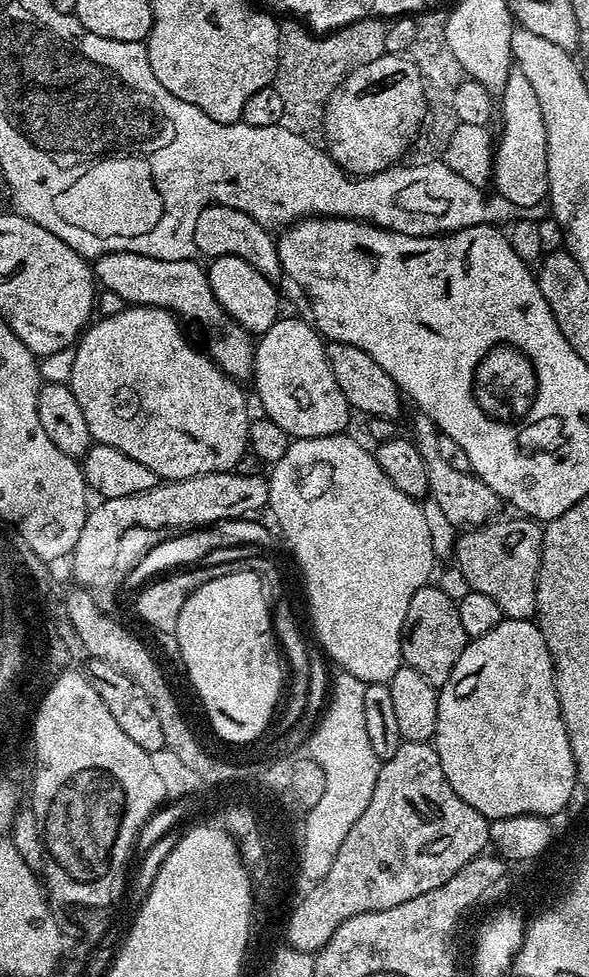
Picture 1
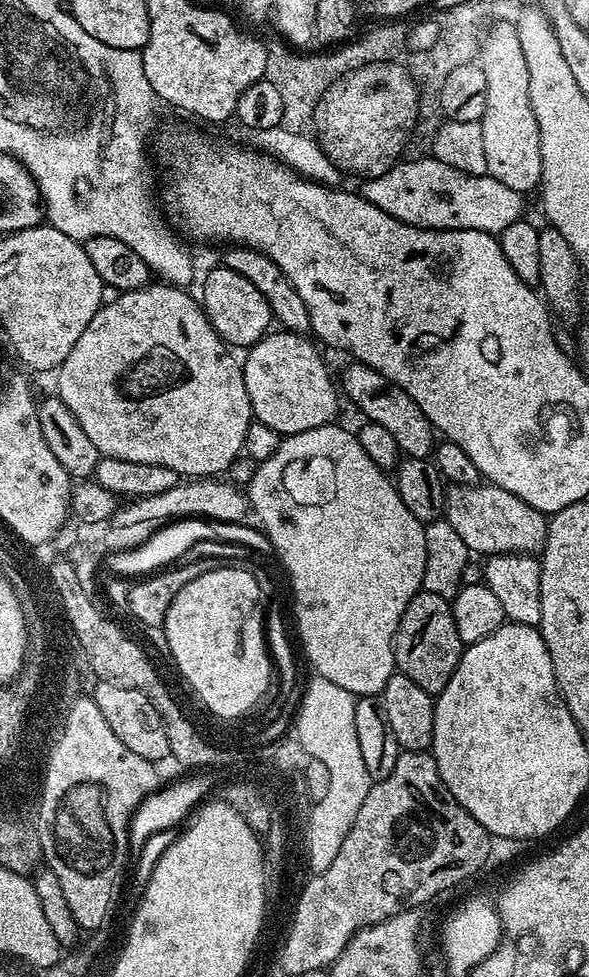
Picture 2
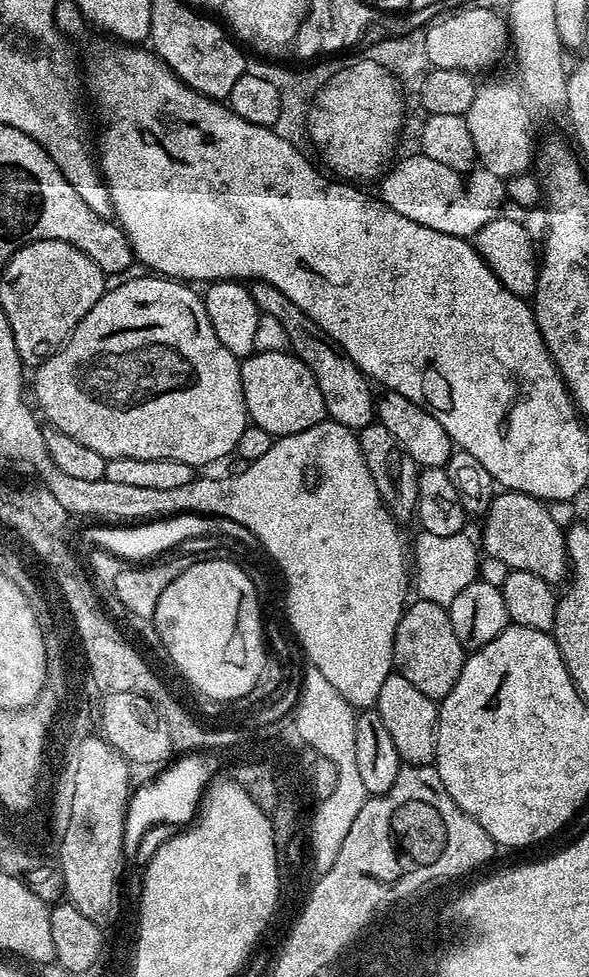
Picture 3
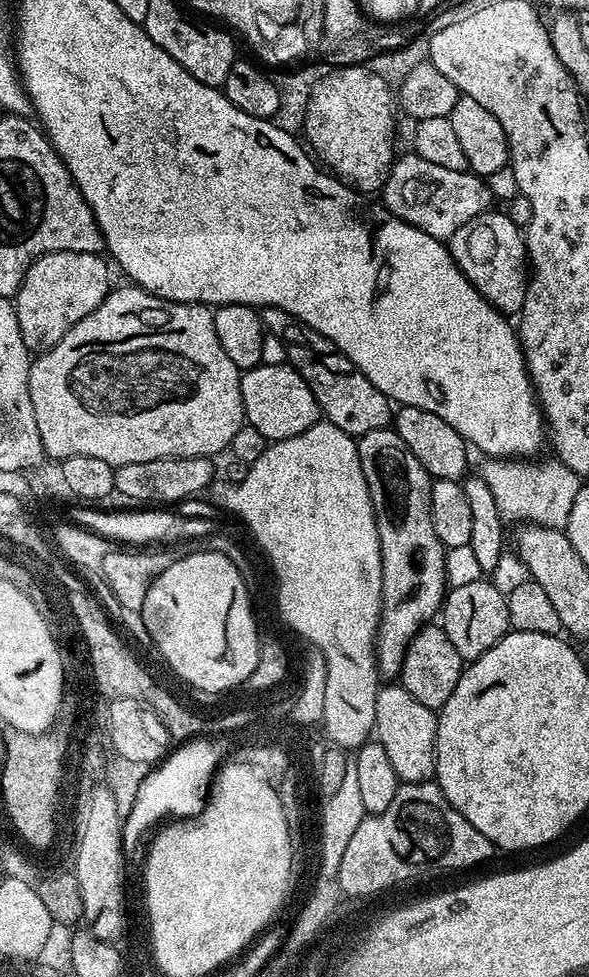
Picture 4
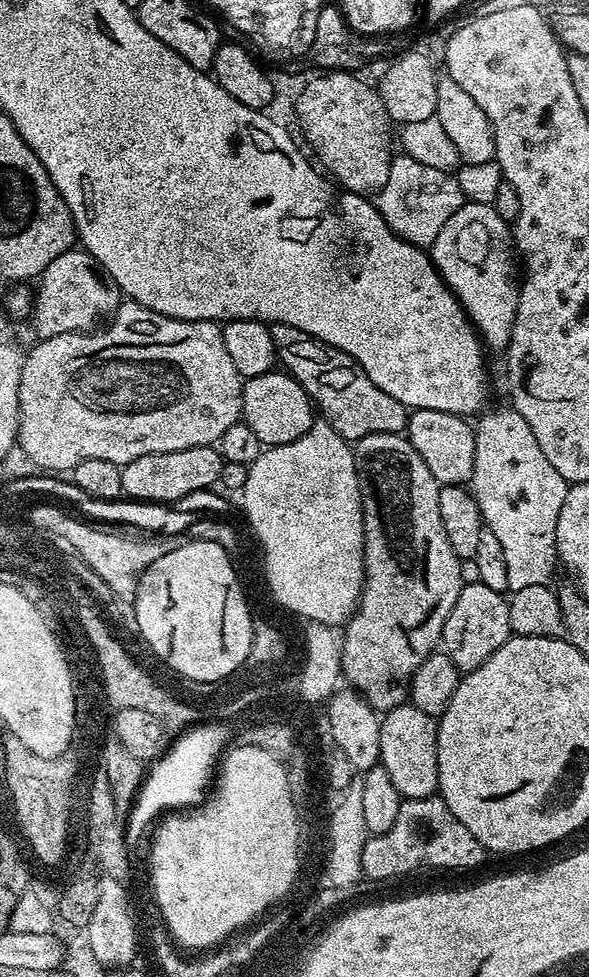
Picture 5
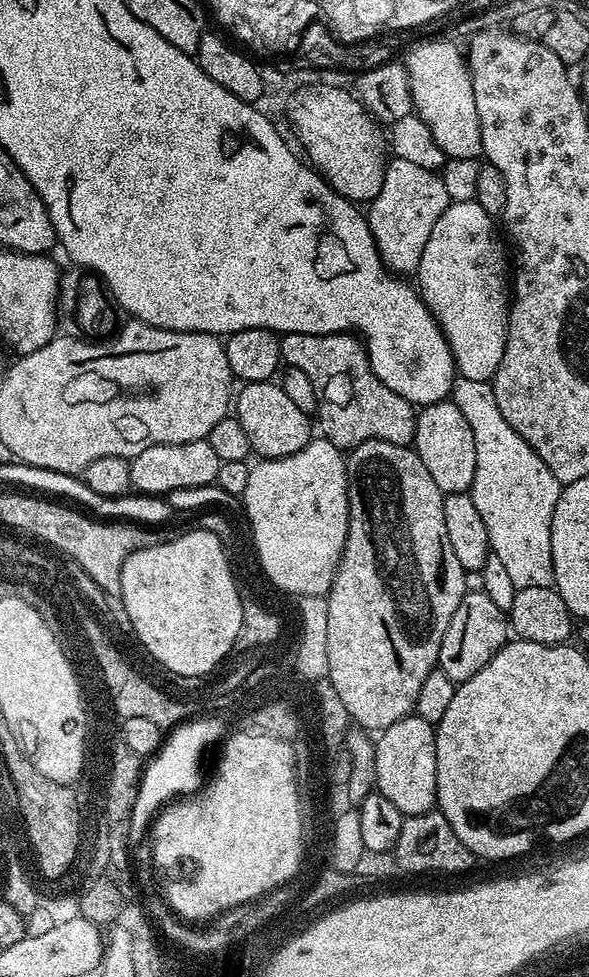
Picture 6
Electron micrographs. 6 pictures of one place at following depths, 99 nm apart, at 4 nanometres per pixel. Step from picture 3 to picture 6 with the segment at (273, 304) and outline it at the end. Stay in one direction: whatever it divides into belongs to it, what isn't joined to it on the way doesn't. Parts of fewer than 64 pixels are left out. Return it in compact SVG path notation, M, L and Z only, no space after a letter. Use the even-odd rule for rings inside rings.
M351 331L334 334L298 334L280 336L280 354L285 365L302 370L318 394L318 428L323 439L335 448L351 450L371 440L411 445L416 439L417 409L406 398L394 394L374 374L361 337Z

